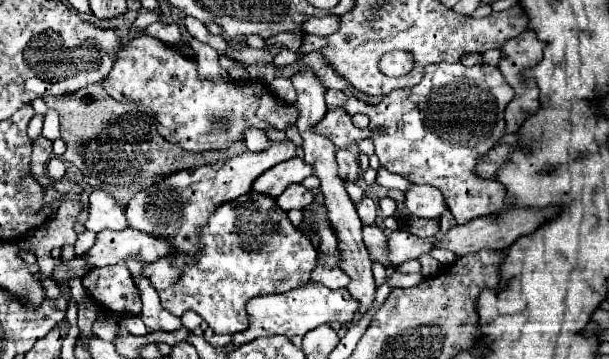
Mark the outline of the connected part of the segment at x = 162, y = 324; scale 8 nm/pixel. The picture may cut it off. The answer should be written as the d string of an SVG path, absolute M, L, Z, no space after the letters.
M123 259L121 261L127 269L129 269L129 273L133 275L133 279L135 279L135 285L139 287L139 291L141 291L141 301L143 301L143 311L141 311L141 319L143 319L143 323L149 327L149 329L153 329L153 331L177 331L179 327L183 327L183 323L181 323L181 319L179 317L175 317L175 315L171 315L169 311L165 311L163 307L161 307L161 303L159 303L159 295L157 295L157 291L151 287L151 283L149 283L149 279L145 279L145 277L141 277L143 275L143 263L139 263L139 261L133 261L133 259Z

